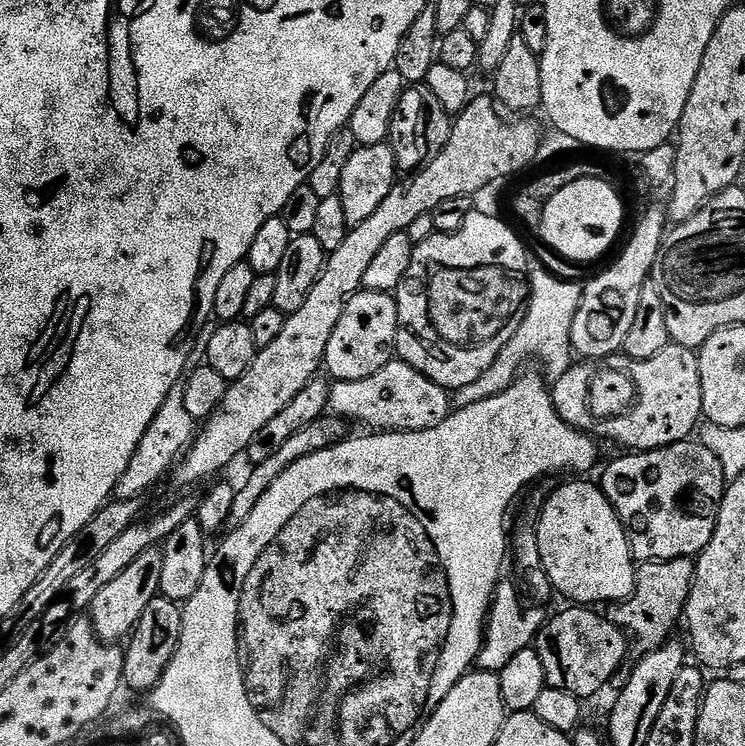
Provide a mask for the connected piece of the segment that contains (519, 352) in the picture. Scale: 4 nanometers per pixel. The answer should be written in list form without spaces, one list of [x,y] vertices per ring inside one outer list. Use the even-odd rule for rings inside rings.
[[[540,272],[531,277],[530,295],[528,306],[510,342],[502,346],[502,354],[490,362],[489,368],[478,378],[478,382],[470,382],[470,386],[462,386],[451,393],[450,399],[453,409],[474,406],[474,402],[482,402],[486,398],[494,398],[505,392],[521,375],[523,366],[527,360],[537,356],[546,367],[552,368],[553,377],[566,374],[566,370],[574,363],[572,350],[572,327],[574,326],[574,314],[580,309],[580,294],[582,288],[578,283],[567,284],[548,272]]]

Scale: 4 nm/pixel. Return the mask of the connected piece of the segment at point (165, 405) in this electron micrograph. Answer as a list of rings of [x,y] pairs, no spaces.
[[[178,386],[174,390],[170,390],[170,394],[166,398],[166,402],[162,402],[158,414],[154,414],[154,422],[150,422],[150,426],[146,426],[146,434],[142,434],[142,442],[138,442],[138,450],[134,450],[134,458],[130,458],[130,466],[126,466],[126,474],[122,474],[122,478],[118,478],[118,486],[114,493],[115,499],[134,500],[143,497],[143,492],[150,491],[167,472],[169,475],[173,471],[174,465],[181,459],[182,453],[191,445],[193,439],[194,421],[186,410],[183,387]]]

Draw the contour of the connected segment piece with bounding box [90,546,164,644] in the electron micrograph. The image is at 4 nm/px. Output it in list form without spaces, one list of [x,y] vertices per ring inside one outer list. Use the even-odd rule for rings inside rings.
[[[153,546],[147,548],[114,582],[108,583],[94,598],[90,609],[90,619],[98,638],[106,644],[116,644],[124,642],[131,637],[132,631],[136,629],[136,624],[142,618],[142,610],[150,606],[150,602],[158,595],[160,583],[162,582],[162,558],[163,551],[159,547]]]

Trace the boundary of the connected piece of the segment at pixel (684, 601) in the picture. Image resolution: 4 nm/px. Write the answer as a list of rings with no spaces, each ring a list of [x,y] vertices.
[[[689,557],[673,560],[644,562],[636,569],[636,589],[627,602],[617,602],[607,609],[606,615],[613,624],[627,630],[634,637],[634,644],[644,652],[653,652],[668,643],[676,623],[681,623],[684,609],[688,607],[695,563]]]

